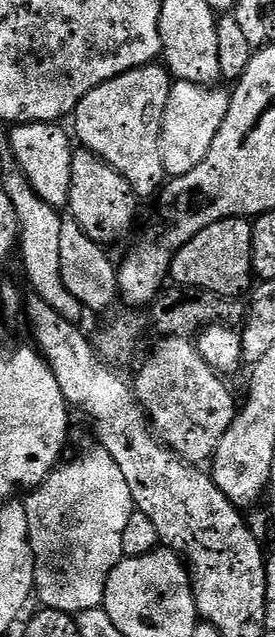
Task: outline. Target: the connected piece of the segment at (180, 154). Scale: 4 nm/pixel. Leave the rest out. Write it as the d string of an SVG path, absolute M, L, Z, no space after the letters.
M187 80L171 83L162 123L162 161L167 177L177 178L200 166L228 114L230 98L231 93L222 86L193 84Z

